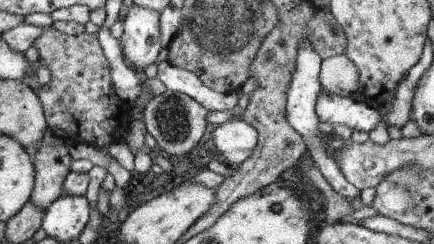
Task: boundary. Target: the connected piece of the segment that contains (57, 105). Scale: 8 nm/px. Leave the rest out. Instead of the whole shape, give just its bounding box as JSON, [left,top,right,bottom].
[33,26,131,151]

